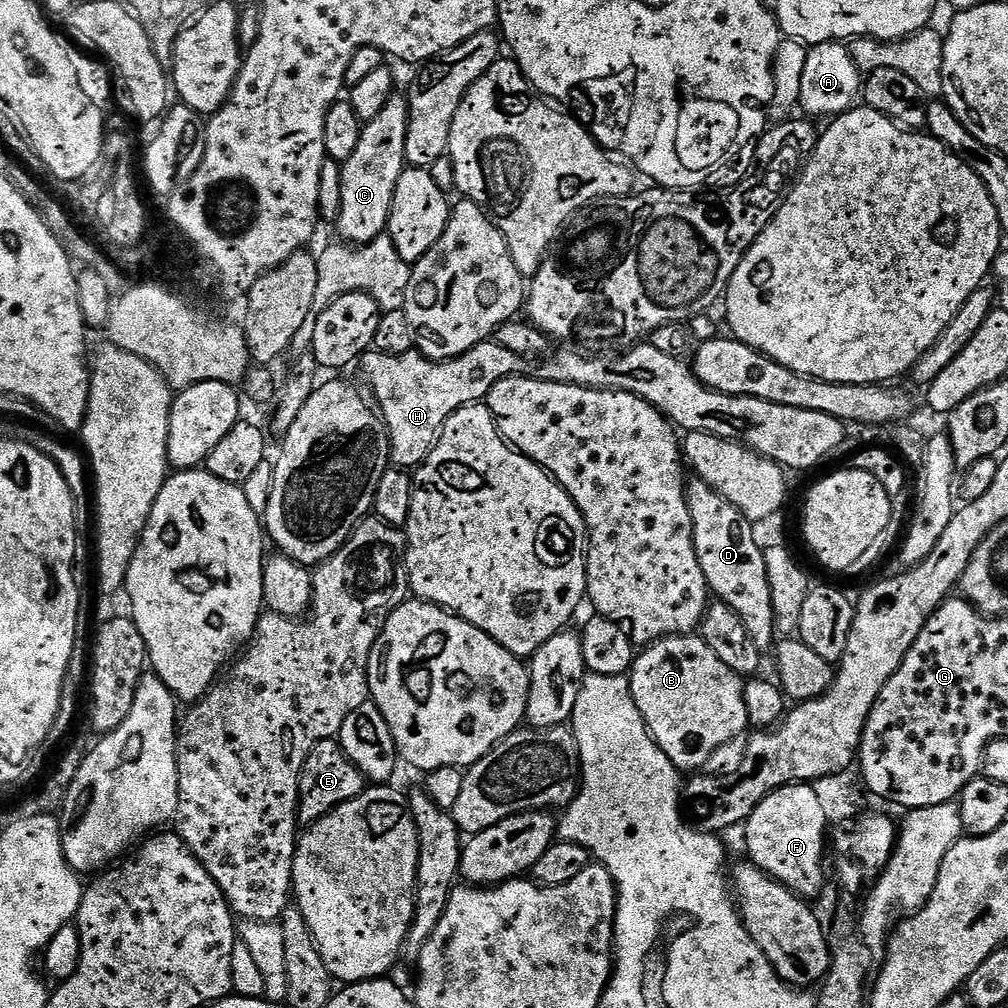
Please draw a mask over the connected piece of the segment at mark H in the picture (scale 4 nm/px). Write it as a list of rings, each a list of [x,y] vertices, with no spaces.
[[[485,342],[474,346],[469,352],[463,352],[461,356],[455,356],[452,360],[430,360],[427,356],[421,356],[416,350],[401,356],[388,356],[384,352],[369,350],[362,357],[363,364],[364,376],[368,379],[373,394],[376,395],[375,407],[388,428],[388,437],[392,439],[391,463],[401,470],[415,470],[436,449],[444,423],[459,408],[465,408],[467,404],[481,403],[499,380],[523,373],[526,360],[525,357],[506,350],[500,344]]]

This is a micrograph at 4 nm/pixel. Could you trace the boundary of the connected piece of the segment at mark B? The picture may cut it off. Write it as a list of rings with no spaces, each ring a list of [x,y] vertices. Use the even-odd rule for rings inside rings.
[[[703,635],[665,636],[664,639],[647,645],[641,652],[644,653],[635,657],[630,673],[632,697],[646,722],[648,733],[656,739],[656,744],[666,754],[666,758],[670,758],[676,769],[703,769],[700,767],[719,748],[726,747],[731,740],[736,740],[744,731],[749,731],[744,701],[745,681],[714,654]]]

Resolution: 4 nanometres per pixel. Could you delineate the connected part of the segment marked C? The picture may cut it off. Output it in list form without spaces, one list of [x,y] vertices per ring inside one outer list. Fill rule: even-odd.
[[[394,94],[378,118],[361,127],[354,154],[343,161],[341,174],[341,210],[338,219],[341,241],[361,246],[385,235],[388,215],[394,202],[398,178],[406,167],[404,151],[408,133],[408,102],[403,95]]]

